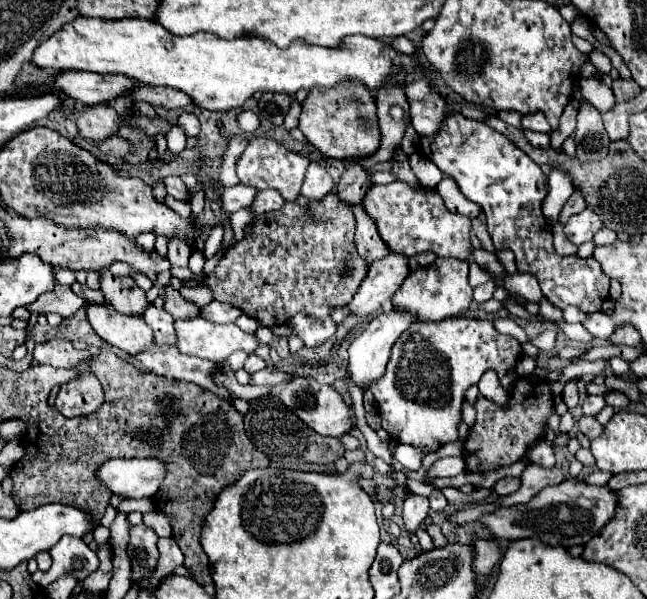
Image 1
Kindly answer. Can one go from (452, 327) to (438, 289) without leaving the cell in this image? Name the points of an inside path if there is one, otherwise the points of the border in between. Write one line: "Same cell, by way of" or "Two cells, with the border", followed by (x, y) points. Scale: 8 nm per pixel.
Two cells, with the border (419, 321), (436, 322), (450, 317), (462, 316), (464, 314), (467, 314)

